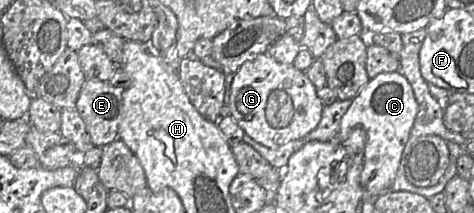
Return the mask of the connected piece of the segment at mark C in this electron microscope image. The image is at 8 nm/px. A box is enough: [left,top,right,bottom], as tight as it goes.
[336,71,418,197]

